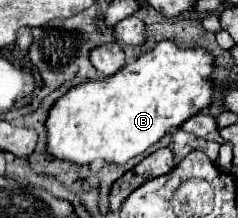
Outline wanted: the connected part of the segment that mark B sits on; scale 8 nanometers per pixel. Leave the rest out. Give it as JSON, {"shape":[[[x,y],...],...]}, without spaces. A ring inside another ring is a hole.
{"shape":[[[160,41],[152,51],[142,53],[134,63],[124,65],[116,75],[106,77],[106,79],[96,79],[96,81],[82,83],[82,85],[70,89],[64,97],[60,97],[60,99],[54,103],[54,107],[50,109],[50,117],[46,119],[48,151],[50,151],[54,157],[58,157],[58,159],[72,161],[72,163],[78,163],[78,165],[88,165],[88,163],[92,163],[94,159],[106,159],[106,161],[110,161],[110,163],[126,163],[128,159],[132,159],[132,157],[144,153],[150,145],[158,143],[166,133],[178,129],[186,119],[190,119],[192,115],[196,115],[196,113],[200,113],[202,109],[210,107],[212,97],[214,97],[214,89],[216,89],[216,83],[214,83],[214,79],[212,79],[212,73],[214,73],[214,55],[212,55],[212,51],[202,49],[202,47],[198,47],[198,49],[180,49],[180,47],[176,47],[172,41]]]}

